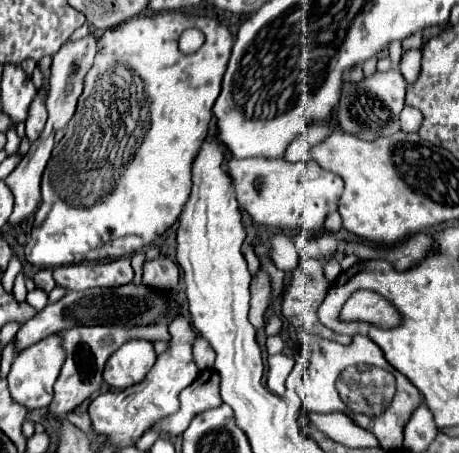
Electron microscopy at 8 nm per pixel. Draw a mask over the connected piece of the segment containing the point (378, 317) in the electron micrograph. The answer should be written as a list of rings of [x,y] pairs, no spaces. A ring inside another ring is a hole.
[[[355,291],[341,309],[345,321],[367,321],[379,327],[397,327],[403,317],[387,303],[387,299],[373,291]]]

